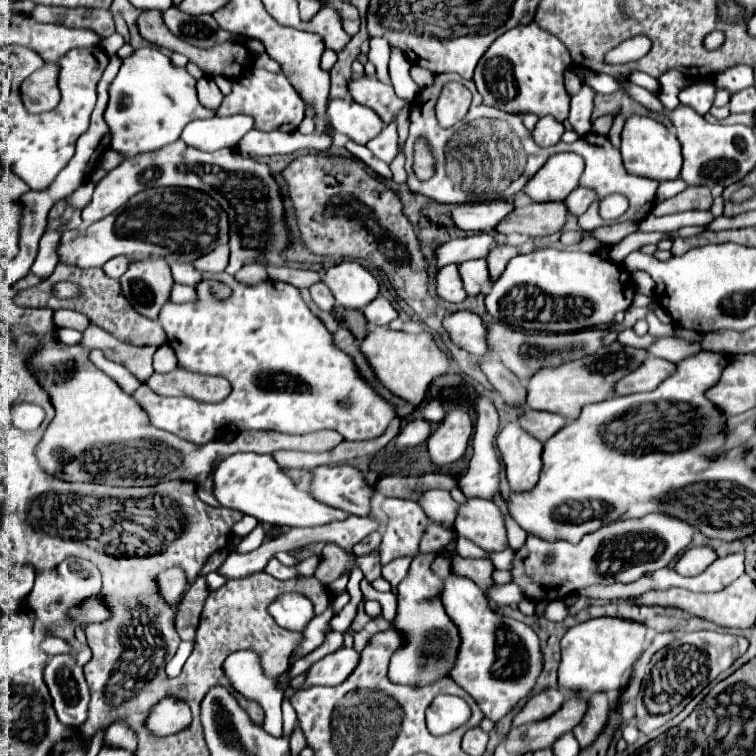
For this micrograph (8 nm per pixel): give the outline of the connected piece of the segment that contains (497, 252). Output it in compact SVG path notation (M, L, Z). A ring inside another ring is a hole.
M528 239L524 245L518 245L518 247L512 247L512 245L498 245L498 247L494 247L494 249L490 251L488 259L486 259L486 261L488 261L488 271L490 271L490 275L492 275L492 281L498 279L498 277L504 273L506 265L508 265L508 261L510 261L512 257L522 255L522 253L530 253L532 249L534 249L532 239Z

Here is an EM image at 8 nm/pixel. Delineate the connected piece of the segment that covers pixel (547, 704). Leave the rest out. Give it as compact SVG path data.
M554 687L554 689L542 691L536 697L530 697L526 707L522 709L522 713L518 713L514 717L514 725L536 723L536 721L542 721L542 719L554 715L560 709L560 705L564 703L564 695L558 695L558 693L562 693L562 691L558 687Z

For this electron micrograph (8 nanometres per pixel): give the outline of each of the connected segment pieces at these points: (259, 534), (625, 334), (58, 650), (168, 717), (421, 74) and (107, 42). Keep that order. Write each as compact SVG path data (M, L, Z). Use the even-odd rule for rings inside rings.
M258 523L258 527L248 535L244 537L244 541L240 541L240 547L238 547L238 553L248 553L248 551L254 551L262 545L262 541L266 539L266 533L264 533L264 527L262 523Z
M626 329L626 331L620 331L618 333L618 341L624 343L624 345L630 345L630 347L648 347L652 341L656 341L652 335L646 335L646 337L638 337L632 329Z
M56 637L47 638L42 642L40 648L47 655L69 653L71 651L71 647L66 641Z
M162 699L148 717L148 729L154 735L170 735L172 731L180 731L180 727L188 727L188 723L188 705L176 699Z
M414 65L414 67L410 69L410 75L412 75L412 79L414 79L420 87L428 87L428 85L434 83L434 73L428 71L428 69L422 69L422 67L418 67L418 65Z
M114 33L114 35L110 35L108 39L102 39L100 45L102 45L102 49L104 49L108 55L114 55L114 51L124 45L124 39L122 39L122 35Z

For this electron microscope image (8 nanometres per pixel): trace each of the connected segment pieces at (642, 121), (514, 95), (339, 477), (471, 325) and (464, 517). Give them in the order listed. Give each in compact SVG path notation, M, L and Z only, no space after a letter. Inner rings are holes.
M630 115L624 123L622 129L622 159L624 167L632 175L648 177L654 181L668 181L676 179L680 175L682 167L682 153L680 153L680 143L674 133L670 133L660 121L652 117L642 117L642 115Z
M532 21L524 27L506 31L492 43L474 71L474 83L484 103L490 107L514 115L552 115L556 121L564 121L570 105L570 95L564 91L564 69L570 63L572 59L564 43Z
M350 465L316 467L312 469L312 495L330 507L348 511L350 515L366 517L370 515L370 501L374 497L374 487L366 483L362 471Z
M456 311L448 315L448 319L444 319L444 327L458 347L466 349L478 359L490 355L490 347L486 341L488 323L480 315L470 311Z
M468 499L458 511L454 527L458 535L476 541L484 551L504 551L508 547L504 515L492 501Z

